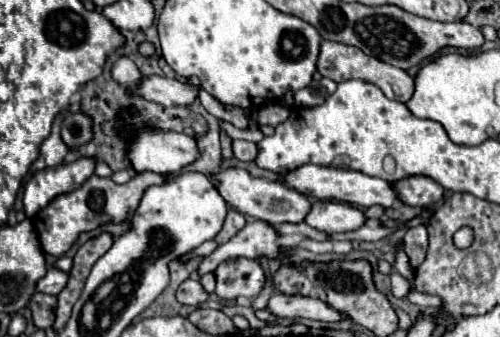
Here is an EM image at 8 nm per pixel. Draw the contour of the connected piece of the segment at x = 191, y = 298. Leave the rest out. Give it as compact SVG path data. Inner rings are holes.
M186 279L180 283L176 291L176 299L184 305L200 305L208 299L208 293L202 289L202 285L196 279Z

